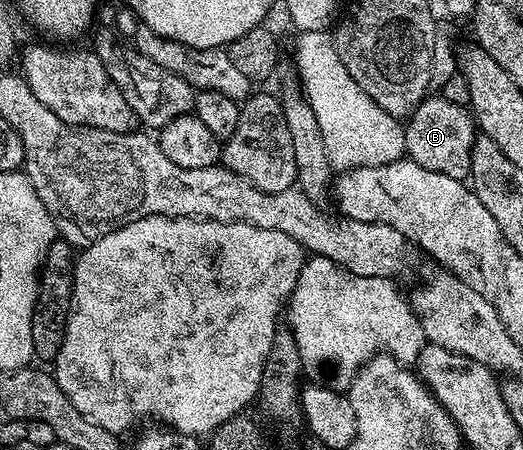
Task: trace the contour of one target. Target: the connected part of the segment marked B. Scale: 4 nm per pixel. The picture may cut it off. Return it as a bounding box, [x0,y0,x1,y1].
[405,94,476,180]

